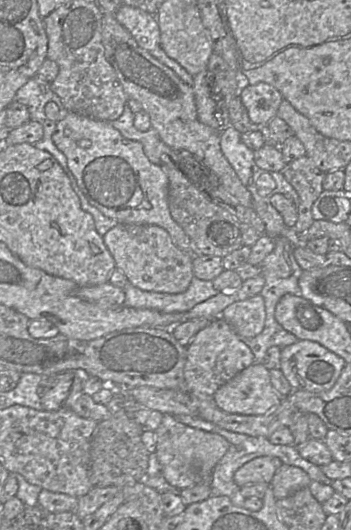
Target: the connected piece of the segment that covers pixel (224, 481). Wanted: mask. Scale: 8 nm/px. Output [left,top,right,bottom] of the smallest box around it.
[173,414,332,507]

